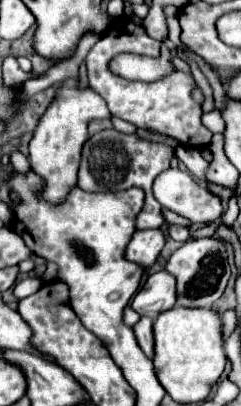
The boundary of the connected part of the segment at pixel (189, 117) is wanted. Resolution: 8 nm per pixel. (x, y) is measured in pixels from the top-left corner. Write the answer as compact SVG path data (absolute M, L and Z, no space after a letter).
M118 16L112 20L108 30L102 34L102 38L94 44L94 48L86 56L90 88L106 100L112 116L122 118L122 120L134 124L136 128L172 136L182 146L190 146L190 148L208 146L212 140L212 132L202 124L202 106L190 96L192 90L196 88L194 78L186 76L182 70L174 70L166 78L160 78L154 82L122 80L120 76L110 72L110 60L118 54L138 54L138 56L156 58L156 56L160 56L160 42L146 36L146 30L142 26L138 26L132 18Z

